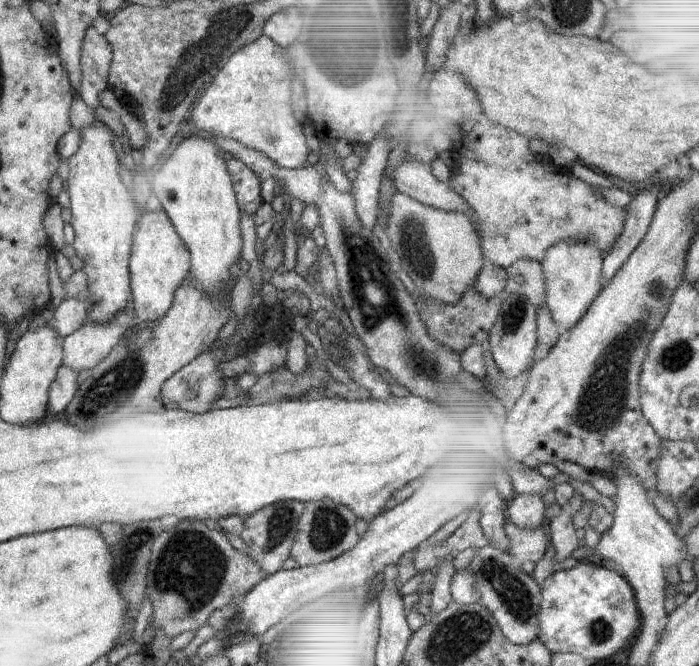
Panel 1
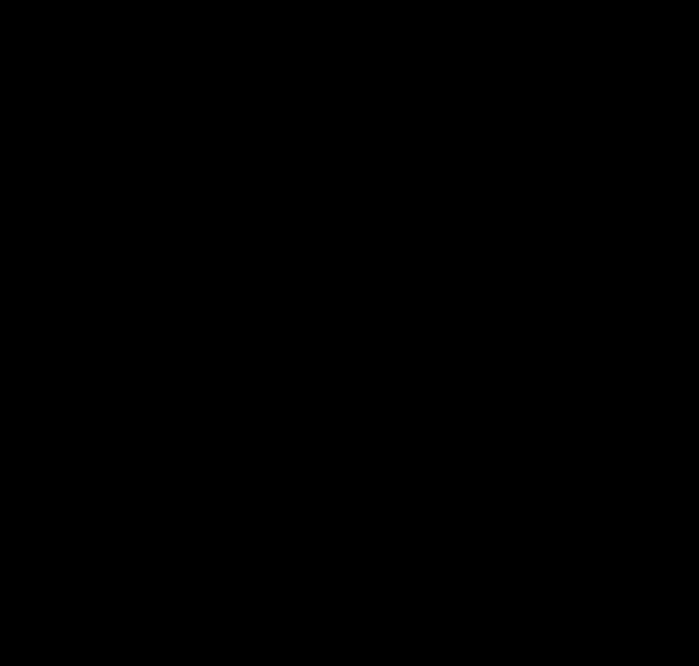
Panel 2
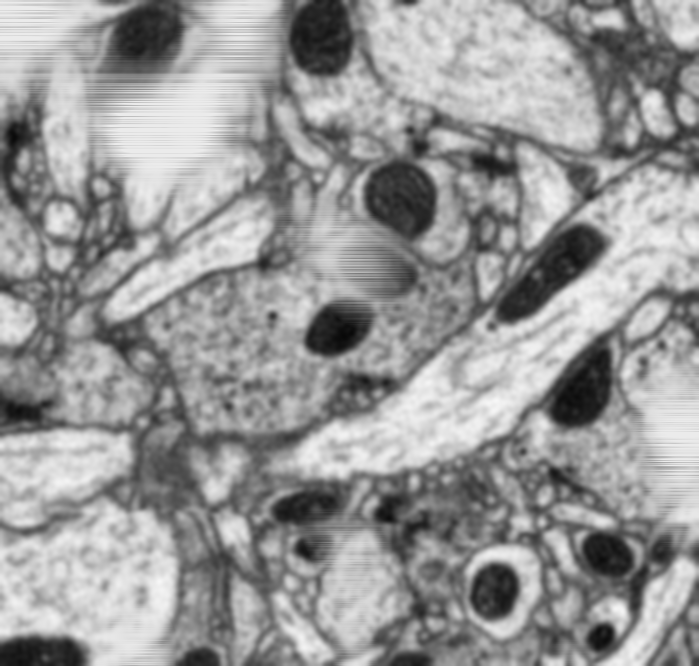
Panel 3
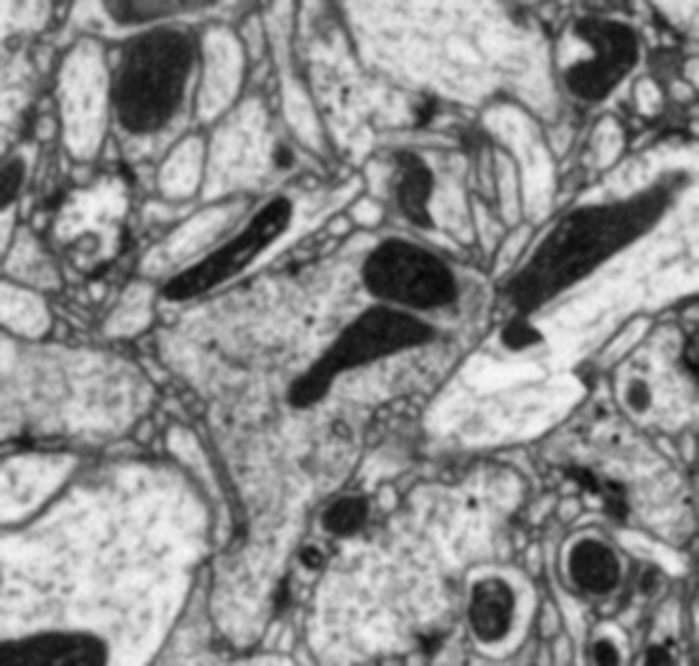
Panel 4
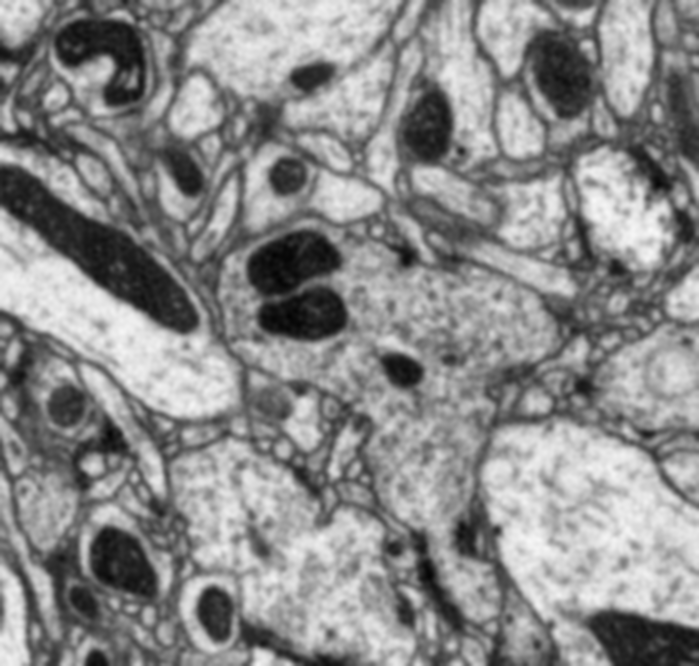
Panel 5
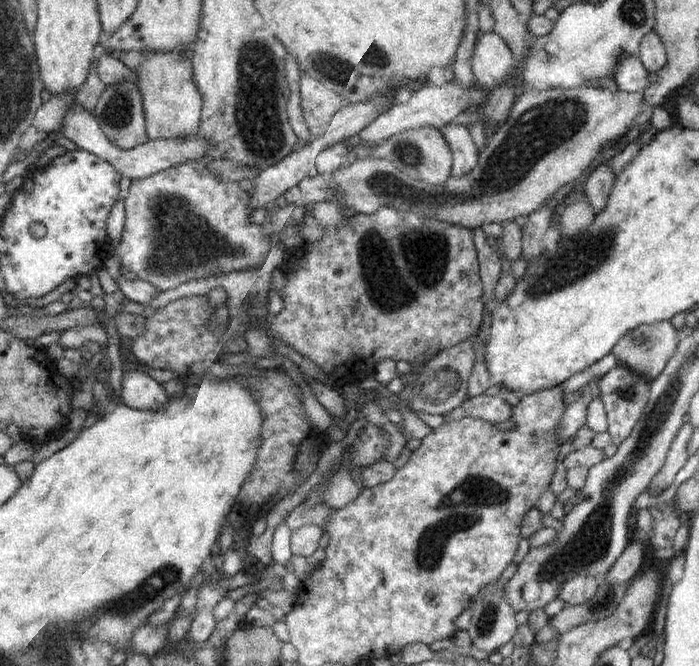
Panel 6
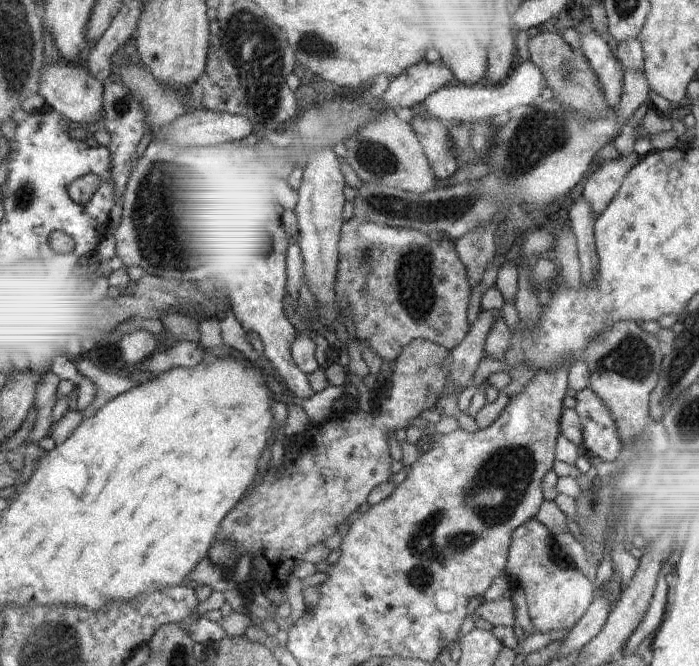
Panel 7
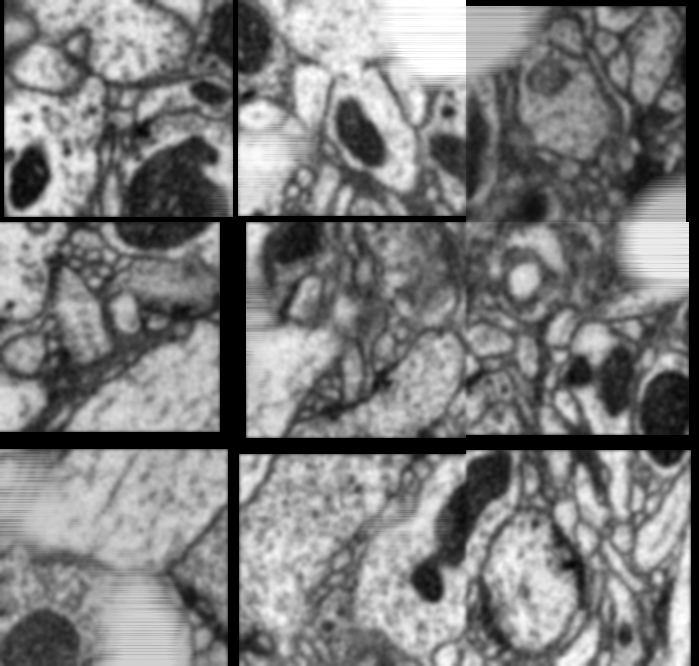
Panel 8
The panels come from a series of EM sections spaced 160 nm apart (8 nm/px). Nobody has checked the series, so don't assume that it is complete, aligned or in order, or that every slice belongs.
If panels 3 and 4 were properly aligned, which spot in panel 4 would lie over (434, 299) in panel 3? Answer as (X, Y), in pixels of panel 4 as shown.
(458, 310)

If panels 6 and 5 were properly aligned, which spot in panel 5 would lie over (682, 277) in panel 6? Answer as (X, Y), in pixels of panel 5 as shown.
(23, 290)

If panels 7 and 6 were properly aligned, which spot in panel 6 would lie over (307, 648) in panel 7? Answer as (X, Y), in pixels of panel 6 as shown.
(314, 635)

